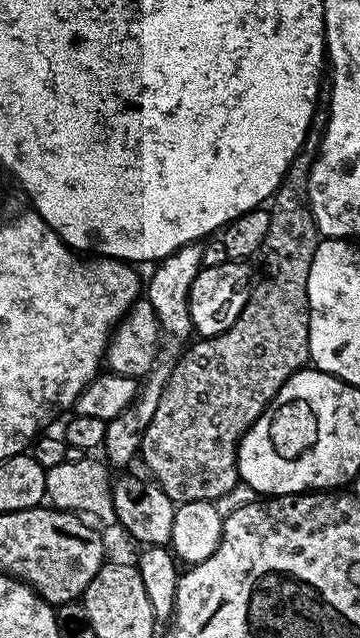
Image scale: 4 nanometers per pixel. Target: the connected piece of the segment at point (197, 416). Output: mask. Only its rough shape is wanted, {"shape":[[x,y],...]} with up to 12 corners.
{"shape":[[315,121],[241,316],[179,355],[141,462],[172,502],[239,485],[239,440],[308,365]]}

